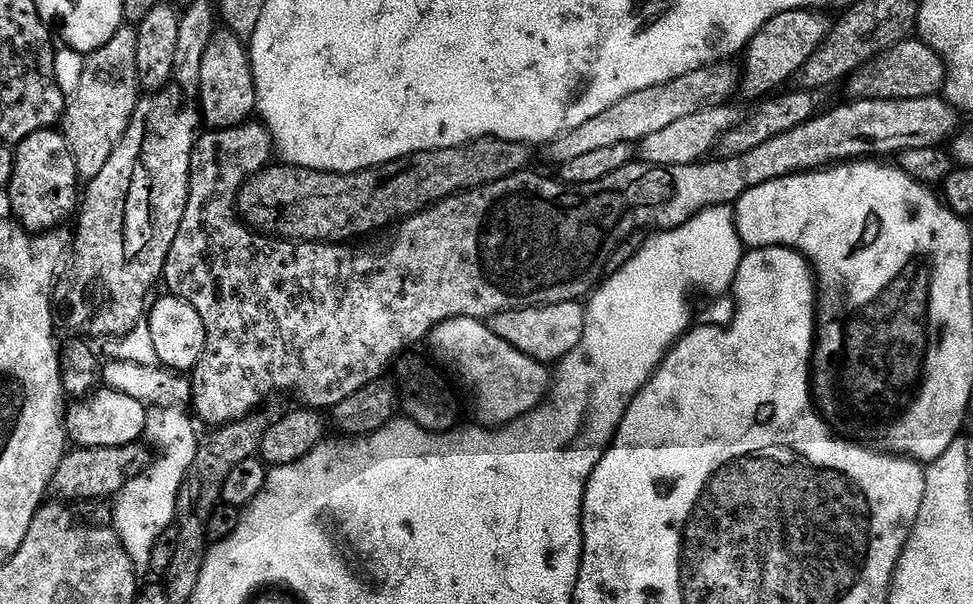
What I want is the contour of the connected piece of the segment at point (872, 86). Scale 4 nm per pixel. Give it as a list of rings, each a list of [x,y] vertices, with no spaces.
[[[909,38],[895,44],[883,55],[876,57],[863,69],[860,80],[861,97],[867,99],[918,99],[935,96],[944,87],[948,70],[944,58],[919,38]]]

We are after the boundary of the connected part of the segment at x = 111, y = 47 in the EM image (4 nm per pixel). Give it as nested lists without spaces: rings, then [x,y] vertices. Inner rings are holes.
[[[121,26],[96,52],[87,53],[84,69],[79,69],[74,91],[66,104],[62,130],[76,159],[81,177],[96,180],[102,166],[110,162],[110,154],[126,134],[130,118],[142,96],[138,66],[138,38],[135,27]]]

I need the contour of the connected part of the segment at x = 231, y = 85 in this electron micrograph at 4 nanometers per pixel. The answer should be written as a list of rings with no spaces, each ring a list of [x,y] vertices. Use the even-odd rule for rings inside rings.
[[[218,30],[210,38],[210,46],[206,46],[206,54],[202,54],[202,70],[200,71],[199,111],[202,120],[209,129],[236,128],[245,123],[248,116],[257,111],[256,82],[252,77],[252,61],[249,49],[241,37],[229,30]]]

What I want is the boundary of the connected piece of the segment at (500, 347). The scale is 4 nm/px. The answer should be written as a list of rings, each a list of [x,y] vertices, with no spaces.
[[[452,317],[437,324],[429,332],[426,344],[432,347],[433,354],[460,379],[460,384],[476,411],[477,425],[499,428],[505,424],[513,424],[515,420],[521,420],[528,412],[540,407],[550,392],[549,369],[539,360],[522,354],[522,350],[514,350],[510,342],[502,342],[502,338],[498,338],[498,334],[494,334],[494,330],[483,319]]]

